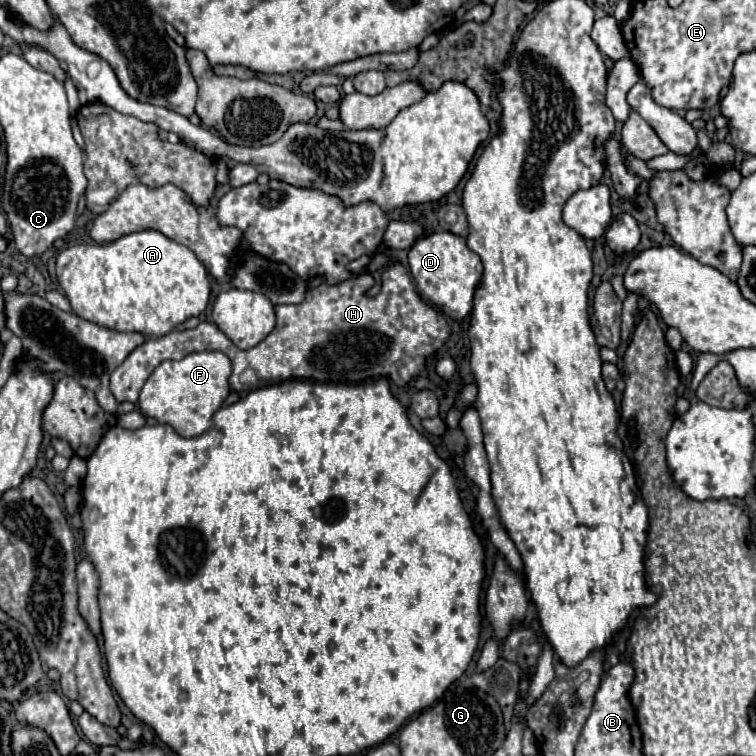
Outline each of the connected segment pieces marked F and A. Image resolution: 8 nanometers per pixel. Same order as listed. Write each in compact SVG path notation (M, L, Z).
M192 352L178 362L162 362L140 392L140 410L160 424L172 426L184 438L200 436L212 426L214 412L230 394L230 358L224 352Z
M142 230L126 234L108 244L76 244L62 250L56 258L58 282L72 304L74 314L80 318L118 332L140 332L146 338L158 338L174 330L190 316L198 316L206 310L210 298L208 270L196 258L196 254L166 238L158 230Z

